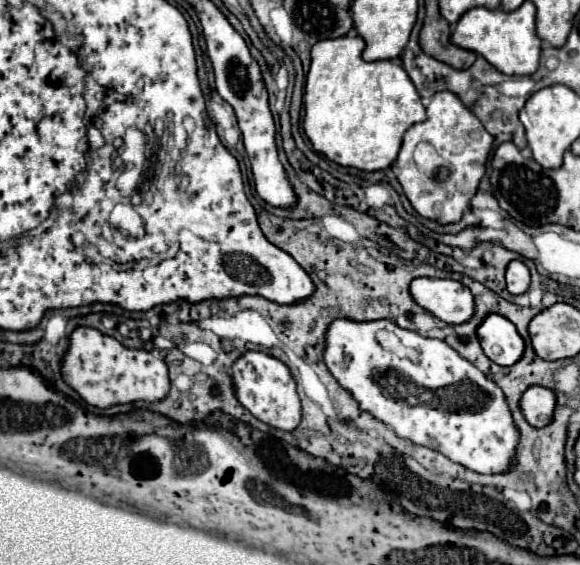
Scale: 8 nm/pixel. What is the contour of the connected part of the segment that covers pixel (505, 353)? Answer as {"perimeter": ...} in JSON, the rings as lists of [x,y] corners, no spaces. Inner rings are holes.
{"perimeter":[[[488,314],[480,322],[476,334],[478,334],[484,354],[492,362],[496,362],[500,366],[510,366],[522,358],[524,340],[516,332],[514,324],[510,320],[506,320],[504,316]]]}

